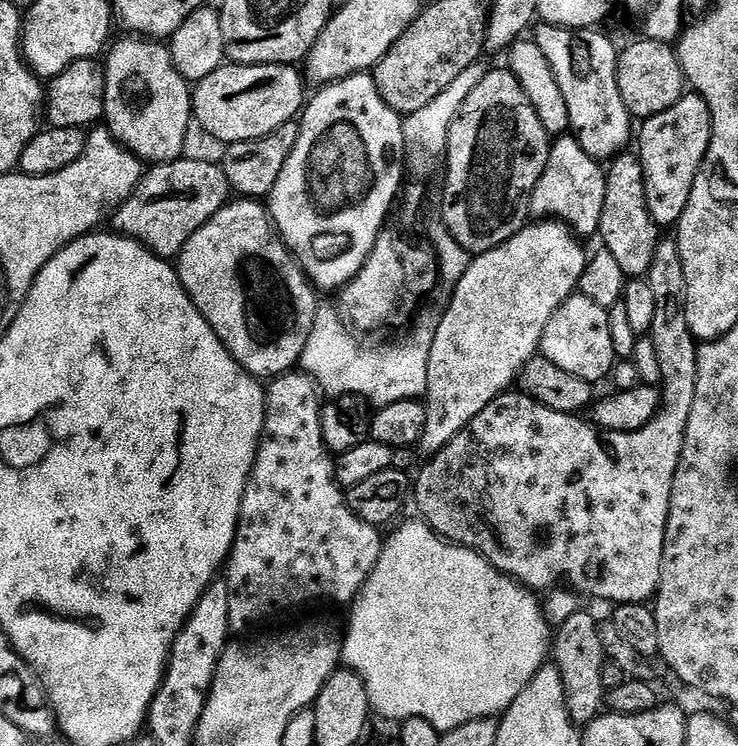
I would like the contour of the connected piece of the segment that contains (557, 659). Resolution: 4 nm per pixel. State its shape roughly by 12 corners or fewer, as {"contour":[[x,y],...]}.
{"contour":[[587,610],[555,629],[551,659],[577,726],[606,708],[606,657]]}

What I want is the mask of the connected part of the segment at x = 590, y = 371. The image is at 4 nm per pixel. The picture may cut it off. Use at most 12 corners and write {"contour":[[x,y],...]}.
{"contour":[[573,294],[540,352],[593,382],[618,360],[609,309]]}

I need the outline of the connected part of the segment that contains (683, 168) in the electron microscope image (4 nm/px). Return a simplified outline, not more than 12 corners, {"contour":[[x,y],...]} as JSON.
{"contour":[[698,94],[643,121],[638,159],[661,229],[679,225],[708,159]]}

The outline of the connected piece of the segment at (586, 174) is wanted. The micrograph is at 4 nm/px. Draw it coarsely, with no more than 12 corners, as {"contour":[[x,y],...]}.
{"contour":[[575,135],[552,145],[532,208],[595,237],[608,178]]}

